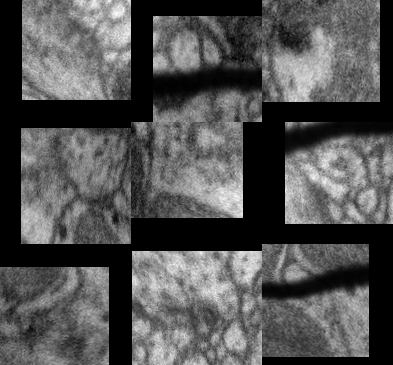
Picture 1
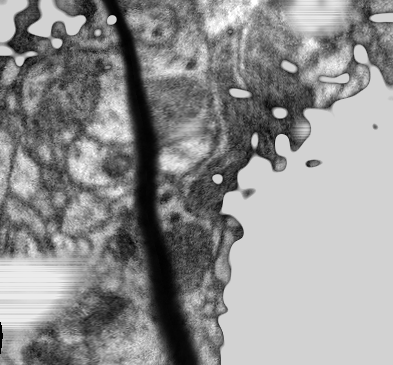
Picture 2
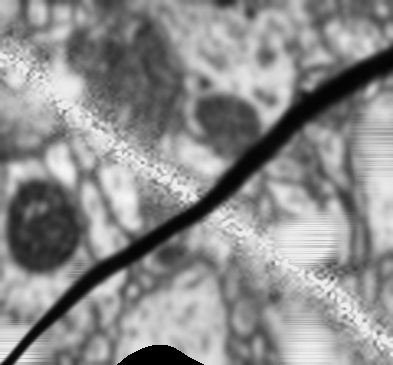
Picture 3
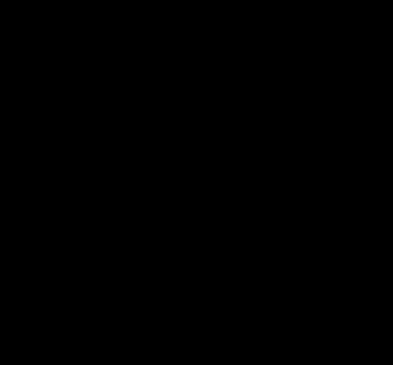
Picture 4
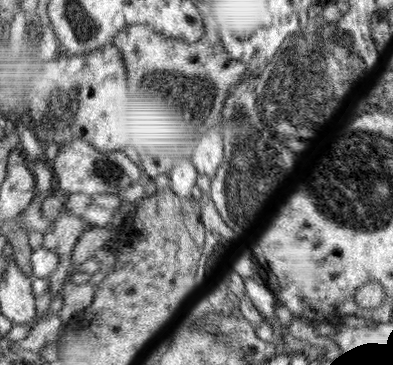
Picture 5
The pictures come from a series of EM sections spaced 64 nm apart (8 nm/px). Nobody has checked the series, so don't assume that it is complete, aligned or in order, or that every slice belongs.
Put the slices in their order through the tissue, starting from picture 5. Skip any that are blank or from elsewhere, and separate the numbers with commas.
5, 2, 1, 3

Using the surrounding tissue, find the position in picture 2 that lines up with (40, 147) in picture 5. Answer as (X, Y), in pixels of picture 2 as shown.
(44, 137)

